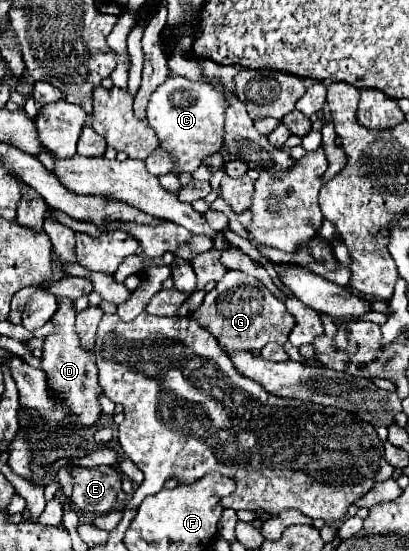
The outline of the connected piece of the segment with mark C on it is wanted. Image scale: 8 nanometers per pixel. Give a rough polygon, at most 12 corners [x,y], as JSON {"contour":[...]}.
{"contour":[[168,77],[148,123],[176,175],[222,149],[226,99]]}

